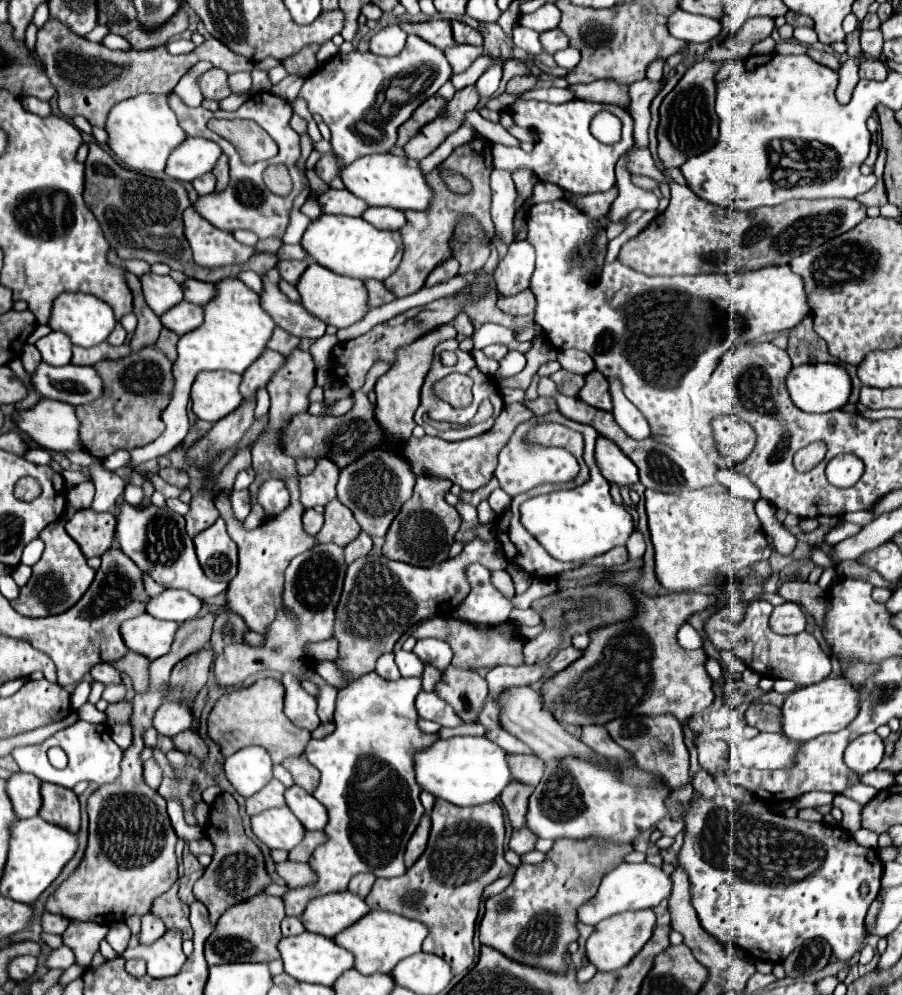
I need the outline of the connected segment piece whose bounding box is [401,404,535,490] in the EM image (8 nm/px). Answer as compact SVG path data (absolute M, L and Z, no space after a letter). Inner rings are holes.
M507 404L497 418L495 426L475 438L461 440L461 442L447 442L441 438L433 438L425 434L423 438L411 436L401 444L401 456L411 464L415 476L437 476L443 480L451 480L453 484L459 484L463 490L477 490L483 484L487 484L493 478L493 472L497 468L497 456L509 442L511 434L521 422L531 420L535 414L525 404Z

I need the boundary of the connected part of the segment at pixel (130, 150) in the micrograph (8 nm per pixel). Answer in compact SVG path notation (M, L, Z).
M139 94L125 102L119 102L111 108L105 130L109 134L109 148L117 154L119 161L130 170L146 176L155 176L165 170L169 152L177 148L187 136L177 124L175 114L171 112L167 98L159 94Z

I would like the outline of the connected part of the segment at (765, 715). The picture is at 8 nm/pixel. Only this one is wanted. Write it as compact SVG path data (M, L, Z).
M751 704L745 713L749 726L756 727L759 732L781 732L782 713L779 707L772 704Z

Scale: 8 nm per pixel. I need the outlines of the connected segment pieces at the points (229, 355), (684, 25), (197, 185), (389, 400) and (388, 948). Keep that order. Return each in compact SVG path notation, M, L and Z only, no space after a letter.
M227 278L227 280L217 282L217 290L219 290L219 296L215 300L211 300L209 304L205 304L205 322L197 330L181 336L179 342L177 342L179 356L173 364L175 390L173 390L171 404L163 412L163 422L165 422L167 428L155 442L133 450L133 454L131 454L133 464L129 464L131 468L135 468L141 462L159 458L159 456L171 452L175 446L179 446L183 442L183 438L189 432L189 418L187 418L189 392L191 392L193 378L197 378L199 372L231 370L231 372L243 374L245 368L249 368L267 350L267 342L271 340L277 324L261 308L259 294L251 292L251 288L247 288L237 278Z
M675 10L669 16L667 28L675 38L685 40L685 42L709 42L721 34L719 20L697 16L697 14L687 14L683 10Z
M209 172L209 174L205 174L205 176L197 178L197 180L193 180L193 188L197 190L199 196L211 194L211 192L215 190L215 176Z
M451 324L437 328L435 332L429 332L427 336L423 336L421 340L413 342L411 346L403 348L399 352L399 360L395 366L389 368L387 374L383 374L377 384L375 384L375 392L377 392L377 408L375 408L375 416L381 422L381 426L385 428L385 432L393 438L393 440L401 440L401 438L409 438L413 428L415 428L415 420L413 414L421 402L421 388L425 382L425 374L427 368L431 368L433 362L433 350L437 344L441 344L443 340L455 338L457 332Z
M371 910L367 916L363 916L363 920L353 924L345 932L339 932L333 940L339 946L353 952L355 970L359 970L361 974L375 974L375 972L391 974L397 962L421 952L421 944L427 938L427 934L429 930L425 928L425 924L417 920L409 920L399 914L389 914L383 910Z

